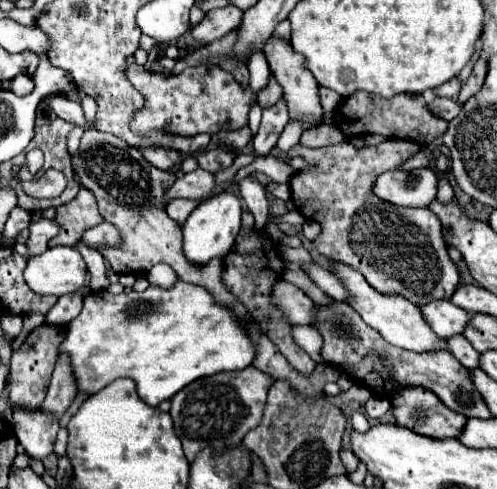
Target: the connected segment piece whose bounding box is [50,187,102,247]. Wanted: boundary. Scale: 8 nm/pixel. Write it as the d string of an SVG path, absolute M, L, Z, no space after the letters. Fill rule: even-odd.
M80 187L78 197L74 197L70 203L64 203L56 209L56 219L62 225L62 231L50 241L50 247L76 245L76 241L80 239L86 225L94 227L94 225L102 223L102 215L98 213L94 195L86 187Z

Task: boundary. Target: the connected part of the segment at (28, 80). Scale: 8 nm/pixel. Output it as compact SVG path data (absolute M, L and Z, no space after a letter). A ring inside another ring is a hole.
M26 73L14 77L14 83L12 83L10 91L14 91L16 95L28 95L28 93L32 93L32 91L34 91L34 81L32 81L32 77L26 75Z

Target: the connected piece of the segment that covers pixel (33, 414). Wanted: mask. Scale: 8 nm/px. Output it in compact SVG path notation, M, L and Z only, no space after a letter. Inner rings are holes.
M14 409L12 417L12 429L18 437L18 443L26 449L26 453L32 459L42 461L44 457L54 453L54 441L58 433L58 421L44 413L42 409L36 411L24 411Z

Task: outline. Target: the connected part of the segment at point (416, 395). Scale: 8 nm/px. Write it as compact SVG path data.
M408 387L396 393L392 399L392 409L398 425L404 425L420 435L428 437L456 437L464 427L462 413L446 409L434 393L422 387Z

